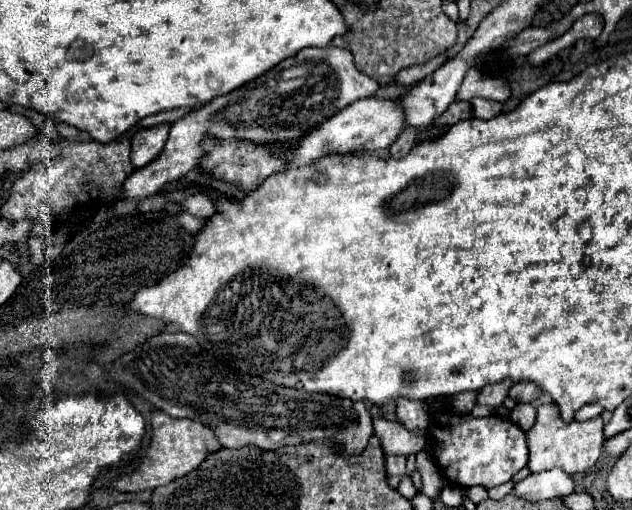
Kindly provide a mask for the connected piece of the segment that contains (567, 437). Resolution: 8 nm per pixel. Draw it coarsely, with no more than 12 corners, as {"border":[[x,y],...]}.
{"border":[[554,402],[538,406],[530,458],[562,458],[562,470],[590,470],[604,448],[604,422],[564,422]]}

